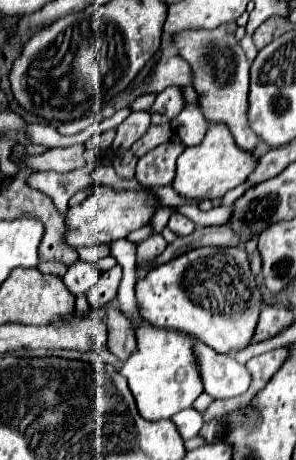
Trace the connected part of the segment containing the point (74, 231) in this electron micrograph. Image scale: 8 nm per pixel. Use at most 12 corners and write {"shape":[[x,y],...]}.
{"shape":[[149,189],[91,193],[67,211],[67,243],[101,245],[151,223]]}

